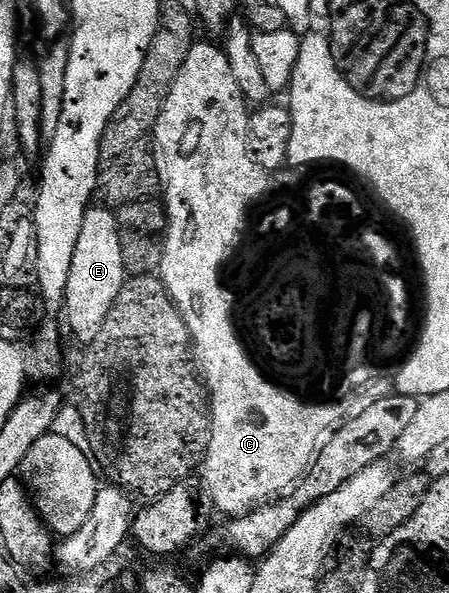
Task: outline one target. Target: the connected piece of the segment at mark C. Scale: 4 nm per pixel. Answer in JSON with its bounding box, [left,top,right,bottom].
[151,41,338,517]

